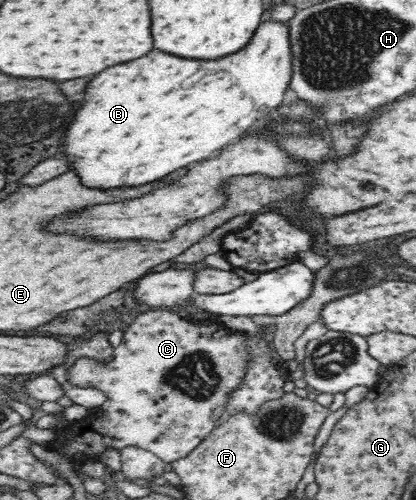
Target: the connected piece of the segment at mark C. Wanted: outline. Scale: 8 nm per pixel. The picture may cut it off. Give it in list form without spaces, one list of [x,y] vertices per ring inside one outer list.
[[[164,309],[143,312],[133,317],[133,322],[123,333],[122,343],[114,347],[113,360],[99,362],[89,356],[81,356],[64,368],[71,385],[78,389],[97,388],[107,397],[107,401],[100,406],[101,412],[89,414],[80,421],[68,422],[47,445],[50,449],[63,451],[77,465],[99,458],[105,449],[113,447],[120,451],[129,445],[146,449],[165,463],[187,457],[224,417],[229,393],[239,389],[245,377],[245,367],[251,361],[247,352],[251,333],[230,331],[219,322],[196,325]]]

